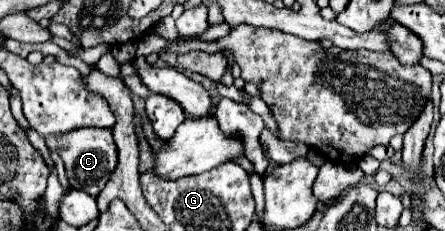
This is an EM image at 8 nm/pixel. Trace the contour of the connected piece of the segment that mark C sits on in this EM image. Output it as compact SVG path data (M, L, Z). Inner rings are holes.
M79 128L65 136L47 136L45 142L51 152L57 152L61 156L71 188L83 190L91 196L97 196L105 188L109 176L117 166L117 148L113 134L107 128Z

